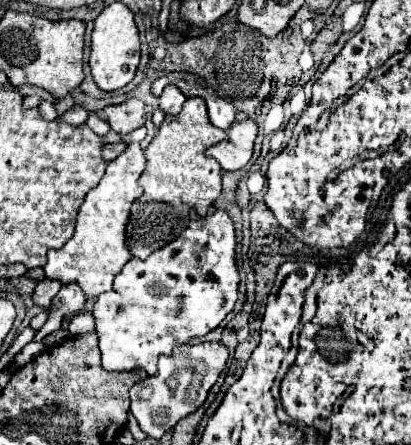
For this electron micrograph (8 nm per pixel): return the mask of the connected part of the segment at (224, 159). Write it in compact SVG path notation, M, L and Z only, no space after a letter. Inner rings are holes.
M252 119L236 121L226 131L226 139L208 147L206 155L216 159L222 165L222 169L238 171L252 159L252 147L254 147L256 133L258 133L258 127Z

